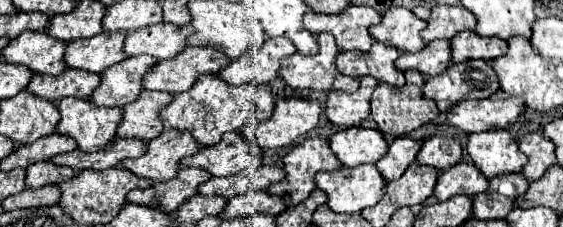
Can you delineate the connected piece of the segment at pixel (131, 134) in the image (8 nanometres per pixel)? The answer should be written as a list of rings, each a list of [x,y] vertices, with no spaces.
[[[144,90],[138,102],[124,106],[124,118],[118,126],[120,138],[138,138],[138,140],[154,140],[162,134],[164,124],[160,120],[160,112],[172,102],[172,94],[168,92],[152,92]]]

